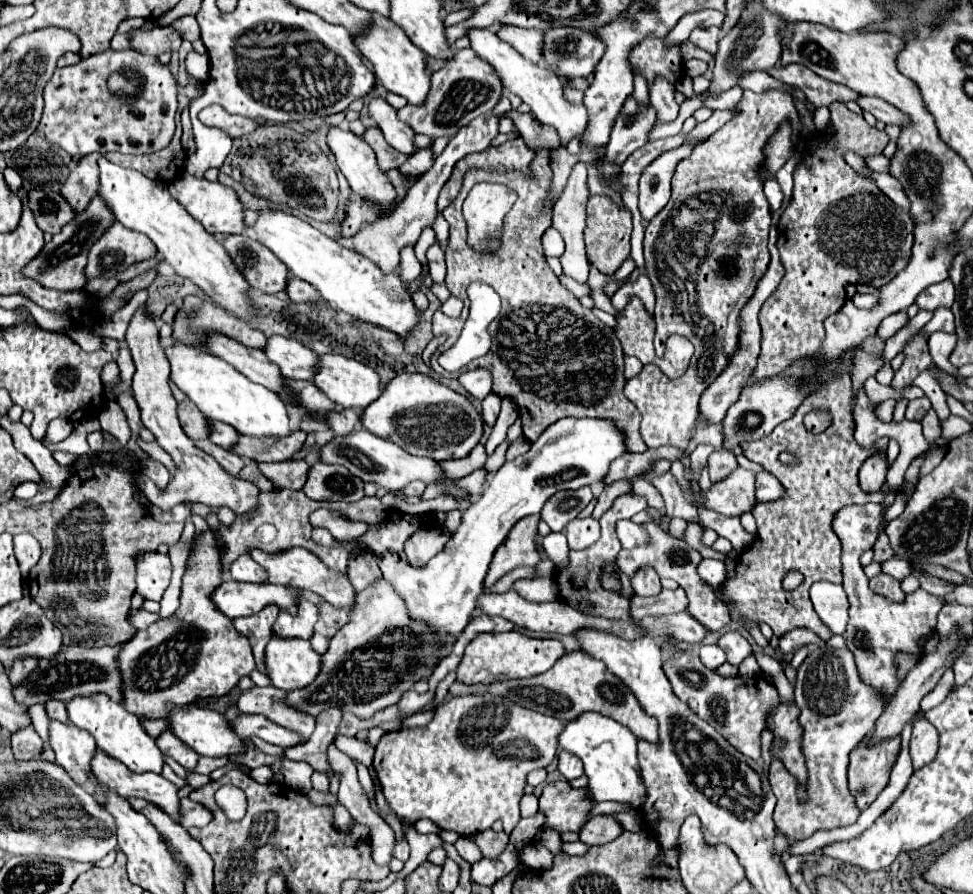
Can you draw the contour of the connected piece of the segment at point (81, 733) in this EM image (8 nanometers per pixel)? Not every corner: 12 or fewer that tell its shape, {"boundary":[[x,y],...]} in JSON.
{"boundary":[[49,722],[55,762],[85,784],[97,750],[87,730]]}

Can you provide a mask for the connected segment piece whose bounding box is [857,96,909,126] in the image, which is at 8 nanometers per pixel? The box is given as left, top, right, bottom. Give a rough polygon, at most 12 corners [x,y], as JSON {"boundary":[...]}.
{"boundary":[[861,96],[857,102],[885,124],[903,126],[909,116],[881,98]]}

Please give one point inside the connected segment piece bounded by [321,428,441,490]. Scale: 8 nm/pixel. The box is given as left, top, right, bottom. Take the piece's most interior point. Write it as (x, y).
(375, 460)

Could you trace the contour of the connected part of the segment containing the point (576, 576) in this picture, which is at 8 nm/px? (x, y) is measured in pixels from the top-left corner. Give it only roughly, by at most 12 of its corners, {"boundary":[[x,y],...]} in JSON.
{"boundary":[[615,498],[595,548],[557,566],[559,600],[587,616],[637,624],[629,598],[601,582],[621,550],[615,522],[647,502]]}

